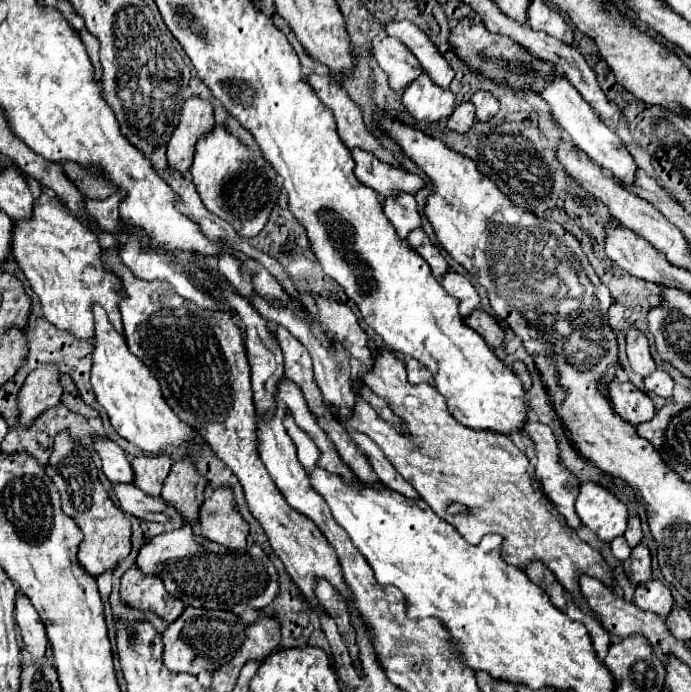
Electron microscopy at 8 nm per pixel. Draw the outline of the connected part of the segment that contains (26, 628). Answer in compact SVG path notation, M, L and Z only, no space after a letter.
M20 591L16 595L16 623L22 631L24 647L30 651L32 661L38 663L46 653L46 631L38 611L32 607L32 601Z

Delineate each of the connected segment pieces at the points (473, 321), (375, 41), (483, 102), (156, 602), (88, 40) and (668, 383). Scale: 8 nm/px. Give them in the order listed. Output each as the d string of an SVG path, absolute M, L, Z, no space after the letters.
M474 309L464 319L464 323L468 323L468 327L472 327L476 333L480 333L492 349L496 349L504 341L504 331L500 329L498 321L490 313L486 313L482 309Z
M373 38L370 42L370 53L388 75L390 87L396 93L402 93L404 87L422 73L422 67L420 63L416 63L412 51L396 38Z
M484 91L474 93L470 101L476 107L476 119L478 121L484 121L484 123L490 121L498 113L498 109L500 109L500 103L496 101L496 97L490 95L490 93L484 93Z
M132 565L122 575L120 599L126 607L156 613L166 623L172 623L184 611L184 603L180 598L168 595L156 575L140 575L140 569L136 565Z
M82 29L78 35L80 35L82 43L86 45L86 51L88 51L90 59L92 59L92 61L98 61L98 51L100 51L100 43L98 43L98 39L96 39L94 35L90 35L88 31L84 31L84 29Z
M654 371L652 375L648 375L644 379L644 385L650 393L658 395L658 397L664 397L664 399L670 399L672 397L672 389L674 389L674 381L670 379L668 373L664 371Z

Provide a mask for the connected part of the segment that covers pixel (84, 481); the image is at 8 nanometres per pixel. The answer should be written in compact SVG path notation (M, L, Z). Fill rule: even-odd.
M68 435L56 437L56 447L52 451L50 467L54 469L54 485L62 497L62 511L76 521L84 533L82 543L78 545L78 563L88 575L98 577L106 571L112 571L122 559L130 553L130 521L114 505L106 489L98 479L98 469L88 453L78 441L72 441Z

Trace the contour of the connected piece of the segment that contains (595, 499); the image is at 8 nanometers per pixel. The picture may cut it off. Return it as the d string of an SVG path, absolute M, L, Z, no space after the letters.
M582 483L576 499L576 513L584 527L596 533L598 539L610 543L614 537L624 535L628 513L610 491L598 483Z

